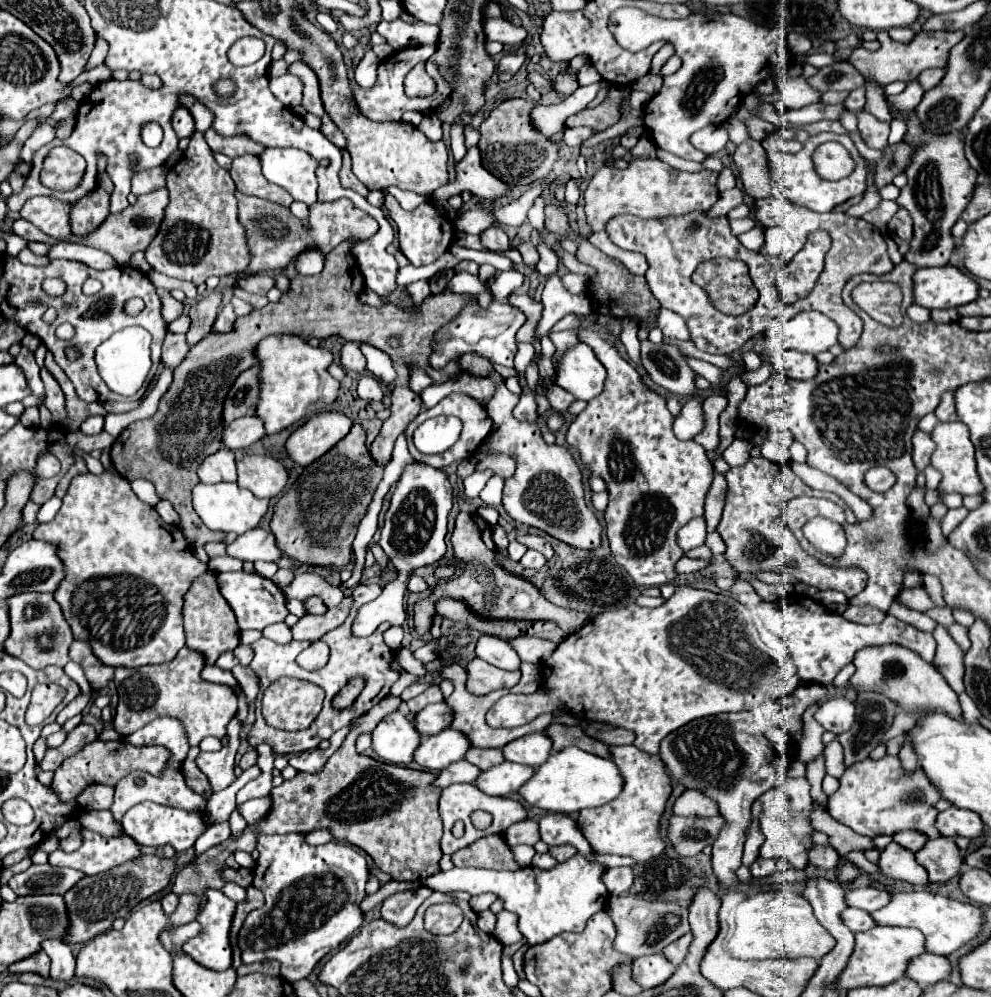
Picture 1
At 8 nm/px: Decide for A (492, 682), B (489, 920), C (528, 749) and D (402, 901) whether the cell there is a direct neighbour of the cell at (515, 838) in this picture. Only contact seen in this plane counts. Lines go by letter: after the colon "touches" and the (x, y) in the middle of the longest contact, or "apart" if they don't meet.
A: apart
B: apart
C: apart
D: apart

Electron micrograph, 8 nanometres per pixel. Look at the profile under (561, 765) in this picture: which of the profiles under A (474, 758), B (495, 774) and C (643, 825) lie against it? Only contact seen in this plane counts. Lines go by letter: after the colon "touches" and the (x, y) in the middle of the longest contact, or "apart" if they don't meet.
A: apart
B: touches (526, 781)
C: touches (619, 792)

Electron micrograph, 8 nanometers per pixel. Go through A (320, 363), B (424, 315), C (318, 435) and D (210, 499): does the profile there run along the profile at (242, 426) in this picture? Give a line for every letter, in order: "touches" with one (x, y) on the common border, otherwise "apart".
A: touches (262, 423)
B: touches (220, 436)
C: apart
D: apart

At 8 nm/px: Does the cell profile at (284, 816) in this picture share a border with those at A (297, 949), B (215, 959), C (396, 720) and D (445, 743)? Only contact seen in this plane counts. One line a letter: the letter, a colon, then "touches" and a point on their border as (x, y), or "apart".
A: touches (275, 834)
B: touches (206, 896)
C: touches (391, 764)
D: touches (428, 771)

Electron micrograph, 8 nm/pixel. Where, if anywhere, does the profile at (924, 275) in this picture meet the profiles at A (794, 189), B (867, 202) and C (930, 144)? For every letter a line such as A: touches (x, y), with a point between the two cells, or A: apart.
A: apart
B: apart
C: touches (933, 266)

